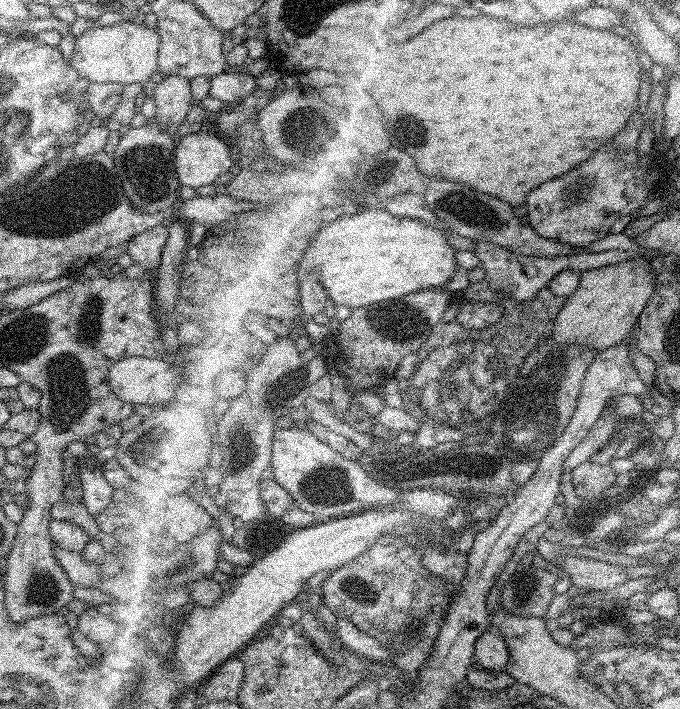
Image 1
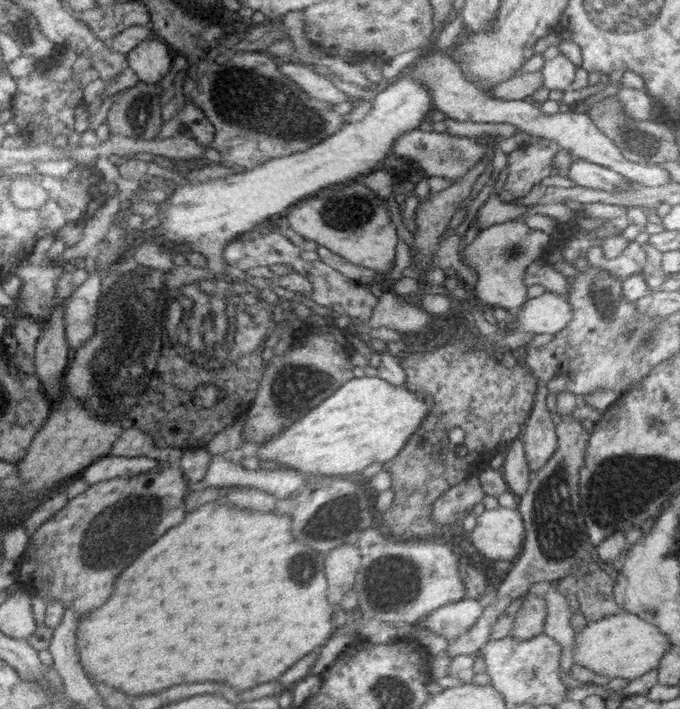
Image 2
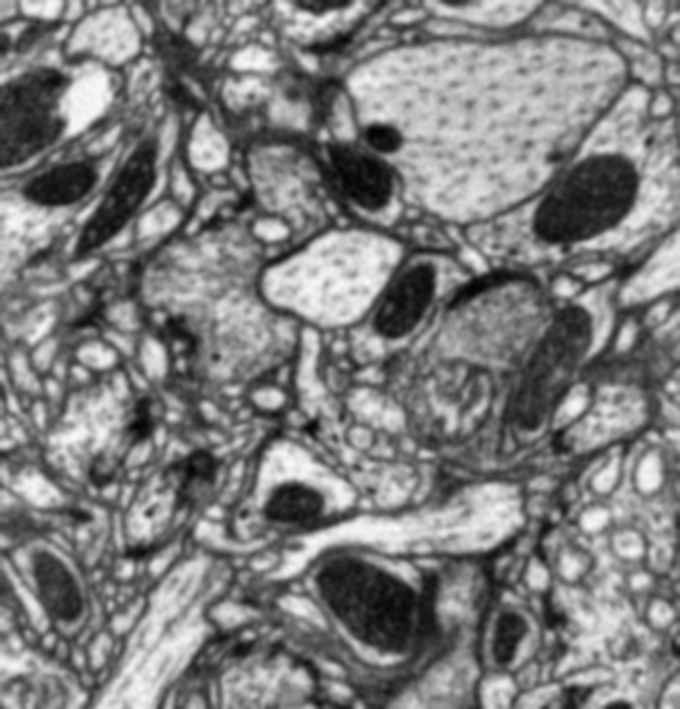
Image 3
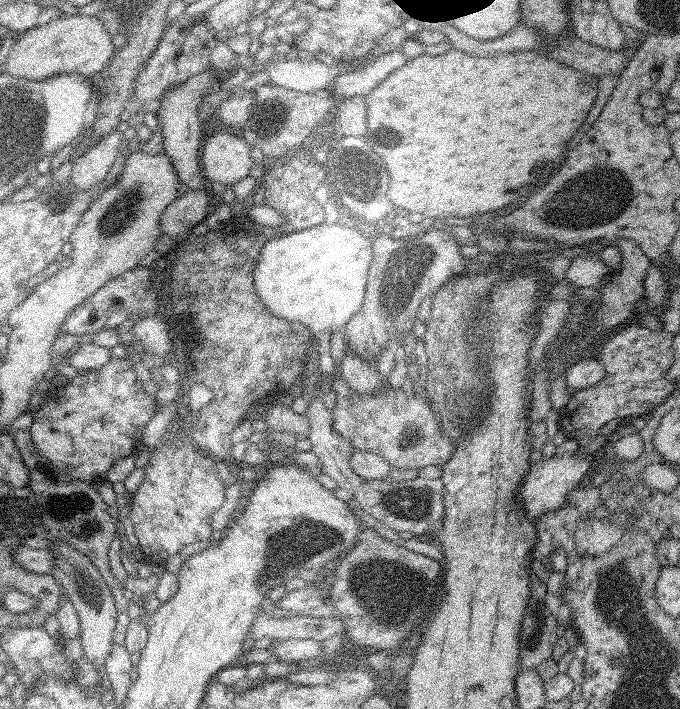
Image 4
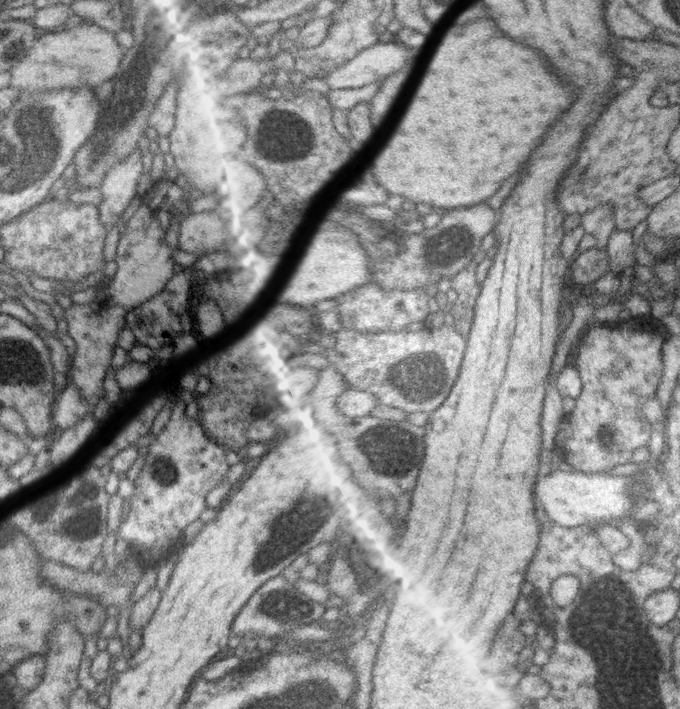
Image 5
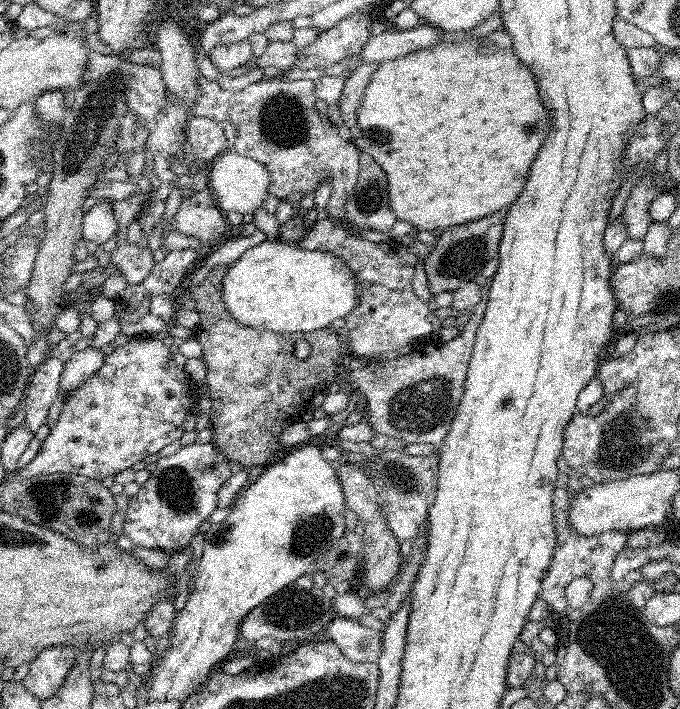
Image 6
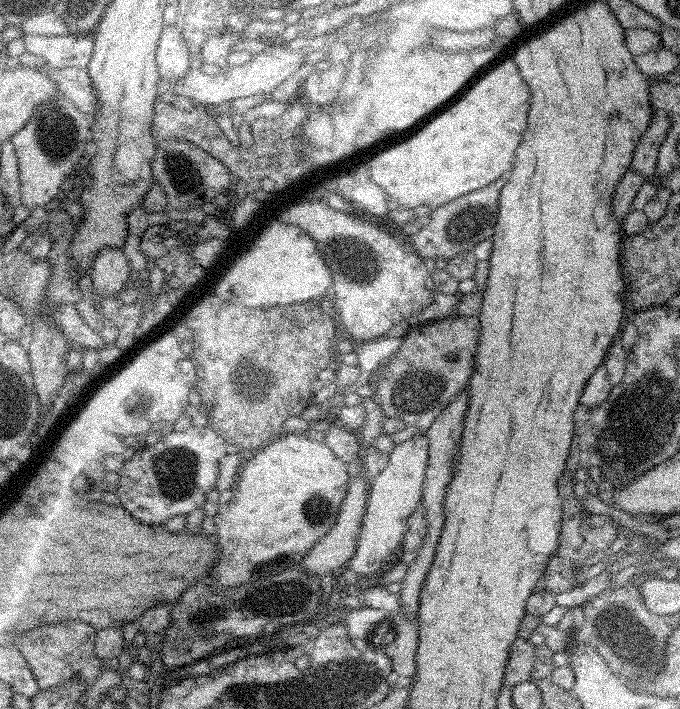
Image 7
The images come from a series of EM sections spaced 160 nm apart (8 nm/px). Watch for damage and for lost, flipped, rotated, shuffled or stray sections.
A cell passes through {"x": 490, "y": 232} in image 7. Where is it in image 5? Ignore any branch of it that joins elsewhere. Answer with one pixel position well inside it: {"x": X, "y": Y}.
{"x": 444, "y": 253}

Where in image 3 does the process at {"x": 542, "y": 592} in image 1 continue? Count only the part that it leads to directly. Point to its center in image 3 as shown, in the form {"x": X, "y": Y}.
{"x": 511, "y": 636}

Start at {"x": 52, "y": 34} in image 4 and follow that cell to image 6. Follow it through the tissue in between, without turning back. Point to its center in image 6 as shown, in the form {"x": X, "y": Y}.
{"x": 29, "y": 67}

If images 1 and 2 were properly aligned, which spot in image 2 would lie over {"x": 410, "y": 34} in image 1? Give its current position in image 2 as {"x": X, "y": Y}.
{"x": 293, "y": 666}

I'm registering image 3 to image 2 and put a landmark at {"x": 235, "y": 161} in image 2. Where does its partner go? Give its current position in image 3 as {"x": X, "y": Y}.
{"x": 409, "y": 567}

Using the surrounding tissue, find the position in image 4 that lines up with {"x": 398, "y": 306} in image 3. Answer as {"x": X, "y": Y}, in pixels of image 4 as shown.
{"x": 382, "y": 301}

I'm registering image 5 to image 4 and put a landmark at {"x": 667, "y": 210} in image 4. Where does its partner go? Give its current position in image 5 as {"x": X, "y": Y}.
{"x": 640, "y": 195}

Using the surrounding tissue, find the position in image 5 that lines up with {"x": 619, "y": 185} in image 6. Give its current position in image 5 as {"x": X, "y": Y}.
{"x": 600, "y": 174}

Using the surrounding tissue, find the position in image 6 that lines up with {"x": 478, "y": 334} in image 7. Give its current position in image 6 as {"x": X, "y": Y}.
{"x": 479, "y": 353}

